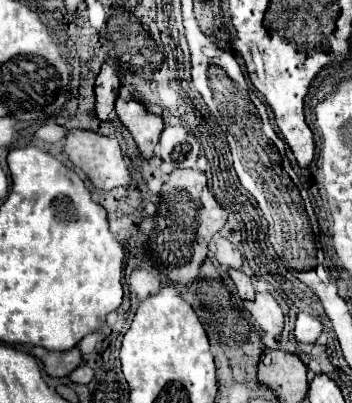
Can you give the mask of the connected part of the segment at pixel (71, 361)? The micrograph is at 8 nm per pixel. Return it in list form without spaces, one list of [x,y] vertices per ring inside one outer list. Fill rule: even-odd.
[[[34,346],[32,354],[42,360],[44,370],[50,376],[58,376],[58,378],[60,376],[68,376],[82,362],[80,348],[72,348],[68,352],[50,352],[50,350],[42,348],[42,346]]]

